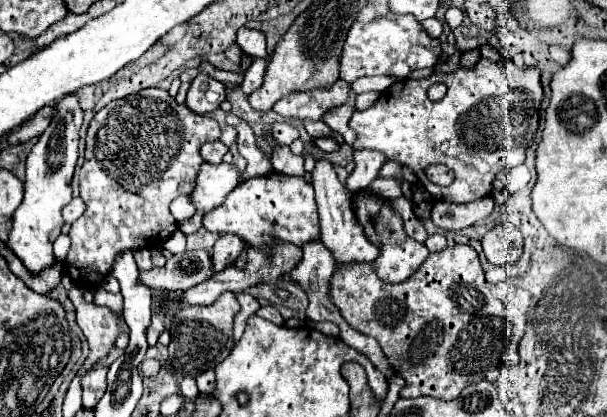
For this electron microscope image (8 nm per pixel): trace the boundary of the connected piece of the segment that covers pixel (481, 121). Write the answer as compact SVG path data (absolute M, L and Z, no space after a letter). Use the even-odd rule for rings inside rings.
M480 58L474 68L462 68L454 74L432 74L426 80L398 80L394 86L380 94L374 106L362 112L356 110L350 118L350 128L356 132L356 148L380 150L388 156L388 160L412 168L412 172L436 200L464 204L492 194L492 182L496 180L496 176L526 160L526 150L534 144L534 136L538 132L542 100L544 90L538 68L518 68L514 62L502 64ZM432 84L446 84L448 88L446 96L438 102L432 102L426 96L426 90ZM428 164L446 164L456 176L454 182L450 186L436 186L428 182L424 174L424 168Z

